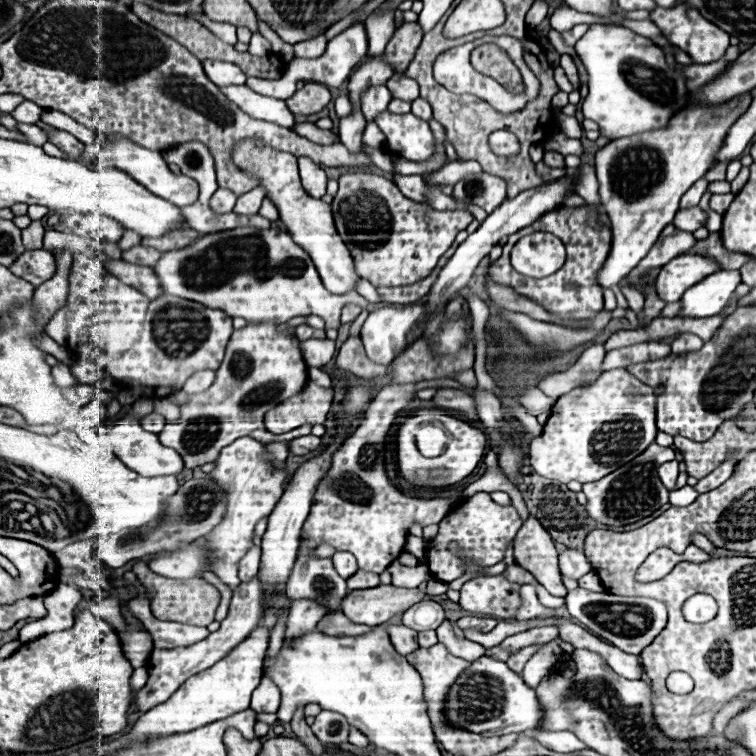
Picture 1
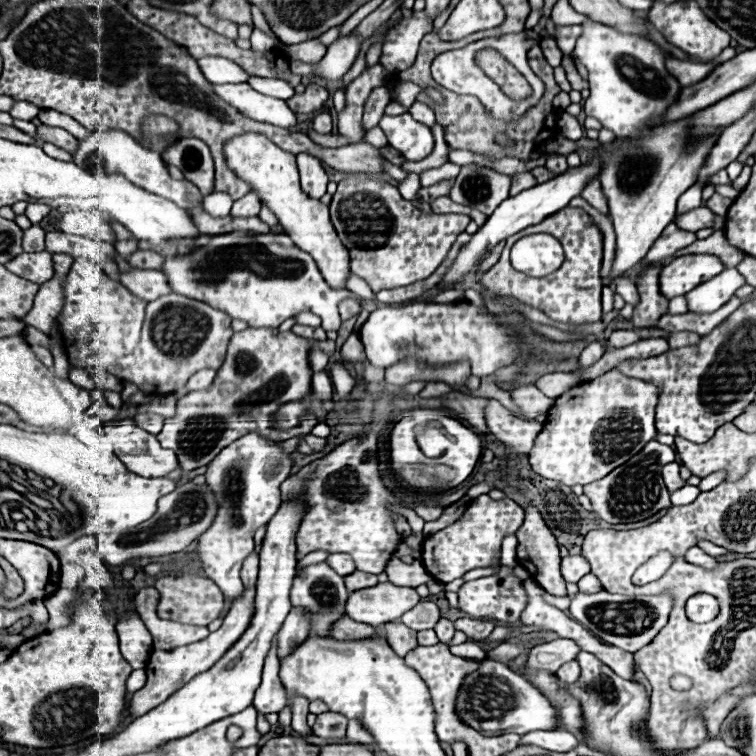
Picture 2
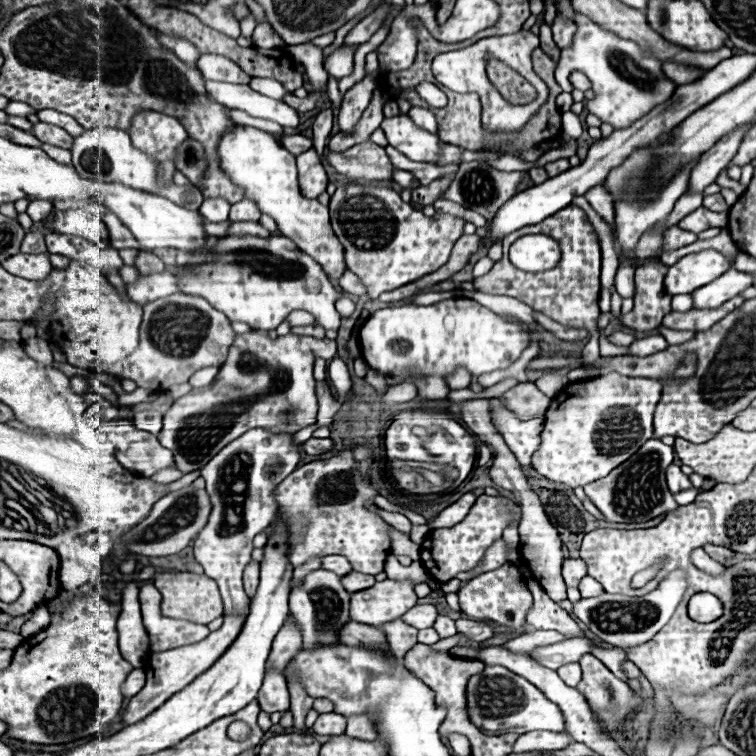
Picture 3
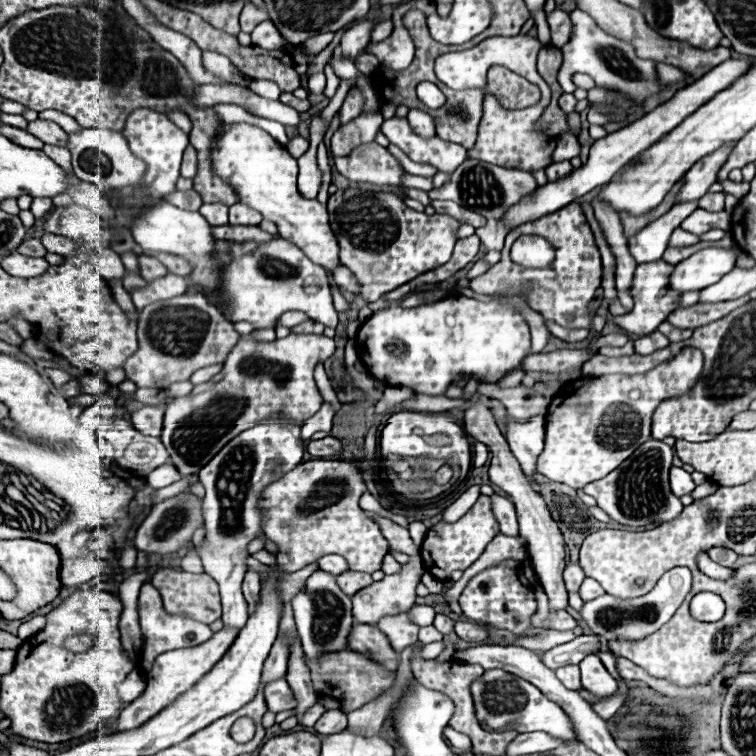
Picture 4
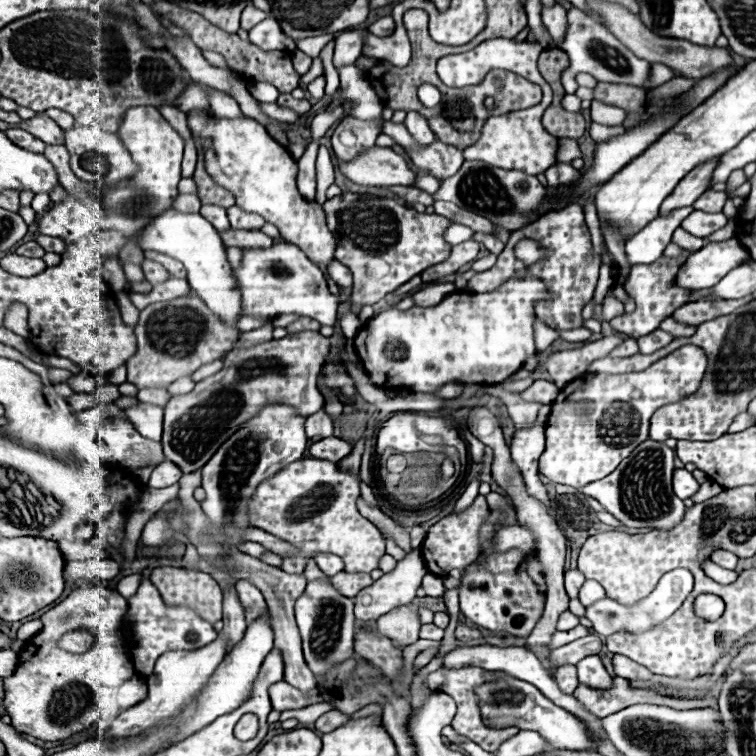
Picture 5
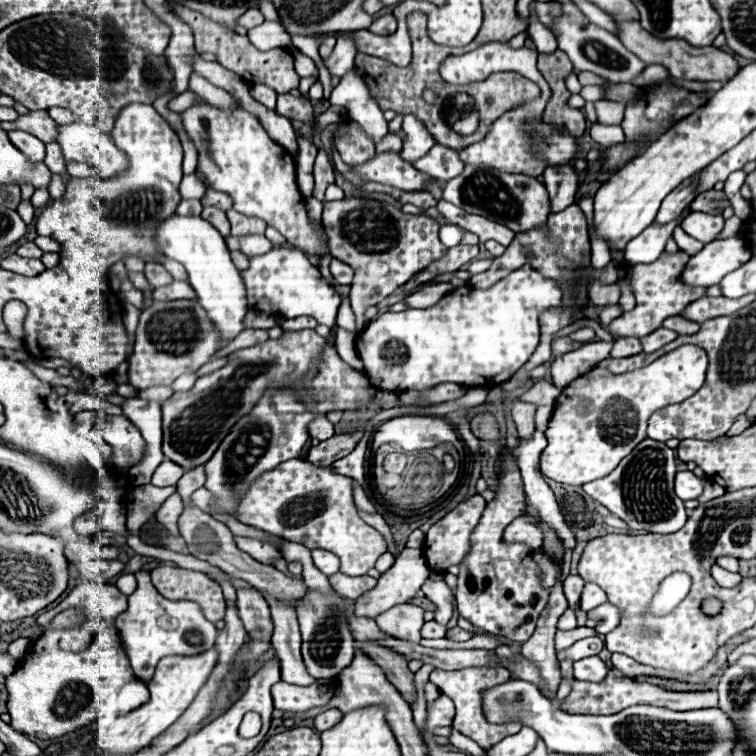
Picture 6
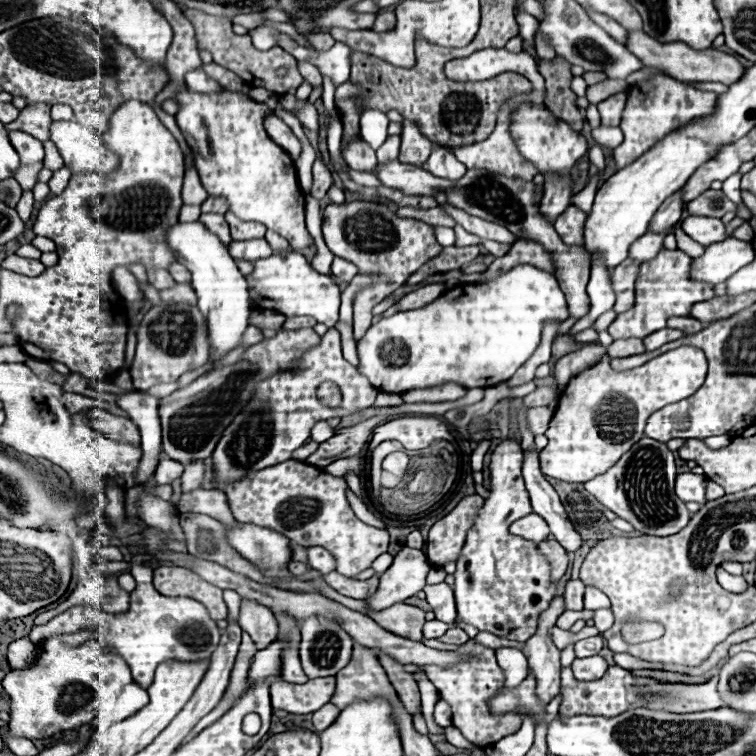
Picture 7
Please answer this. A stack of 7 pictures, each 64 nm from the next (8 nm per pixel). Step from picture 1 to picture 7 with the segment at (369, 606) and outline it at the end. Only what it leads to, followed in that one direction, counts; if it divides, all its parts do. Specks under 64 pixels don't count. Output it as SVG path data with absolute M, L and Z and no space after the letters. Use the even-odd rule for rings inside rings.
M404 546L396 556L392 566L380 576L380 586L376 594L366 598L372 610L384 610L396 602L404 602L416 596L426 586L426 574L430 570L428 558L422 550Z

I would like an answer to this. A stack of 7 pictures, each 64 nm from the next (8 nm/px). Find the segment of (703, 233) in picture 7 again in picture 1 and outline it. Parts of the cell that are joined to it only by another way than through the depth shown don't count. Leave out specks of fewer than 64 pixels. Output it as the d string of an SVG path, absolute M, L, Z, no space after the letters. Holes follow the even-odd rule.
M696 206L696 208L678 210L676 220L674 220L674 226L676 226L678 230L684 230L684 232L694 232L694 230L706 226L706 220L708 220L706 212L704 212L700 206Z

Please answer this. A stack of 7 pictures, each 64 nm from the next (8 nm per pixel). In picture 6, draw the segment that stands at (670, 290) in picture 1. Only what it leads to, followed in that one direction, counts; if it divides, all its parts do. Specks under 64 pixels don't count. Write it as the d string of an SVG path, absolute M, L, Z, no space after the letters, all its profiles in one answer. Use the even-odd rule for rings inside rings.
M726 238L714 240L706 244L696 256L692 256L686 264L682 280L692 286L714 286L728 274L746 264L752 258L748 246L742 238Z

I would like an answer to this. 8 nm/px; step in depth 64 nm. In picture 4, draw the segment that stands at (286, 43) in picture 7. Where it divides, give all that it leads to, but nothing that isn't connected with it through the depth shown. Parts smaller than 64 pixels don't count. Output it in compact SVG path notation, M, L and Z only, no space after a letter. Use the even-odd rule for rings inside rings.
M360 22L356 26L352 26L350 30L344 32L340 44L336 46L334 50L334 58L348 58L348 60L354 60L364 48L366 44L370 42L370 32L374 28L374 22Z

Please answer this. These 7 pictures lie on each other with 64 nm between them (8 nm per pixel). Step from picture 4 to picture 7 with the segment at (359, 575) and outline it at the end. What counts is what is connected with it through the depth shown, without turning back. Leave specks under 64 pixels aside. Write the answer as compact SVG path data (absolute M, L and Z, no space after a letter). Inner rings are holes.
M330 572L328 576L324 576L324 580L336 592L340 592L348 598L360 598L360 600L366 600L368 596L372 596L372 592L376 592L376 584L378 584L378 576L372 576L368 580L352 580L352 578L340 576L338 572Z

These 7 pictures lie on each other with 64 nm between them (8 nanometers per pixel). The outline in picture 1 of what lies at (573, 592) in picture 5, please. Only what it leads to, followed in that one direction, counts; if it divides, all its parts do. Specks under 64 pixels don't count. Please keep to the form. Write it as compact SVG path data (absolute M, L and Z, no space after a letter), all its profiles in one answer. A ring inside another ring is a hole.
M564 550L560 554L560 570L562 570L564 576L578 580L580 576L588 574L592 570L592 566L586 560L584 552L580 552L580 550Z

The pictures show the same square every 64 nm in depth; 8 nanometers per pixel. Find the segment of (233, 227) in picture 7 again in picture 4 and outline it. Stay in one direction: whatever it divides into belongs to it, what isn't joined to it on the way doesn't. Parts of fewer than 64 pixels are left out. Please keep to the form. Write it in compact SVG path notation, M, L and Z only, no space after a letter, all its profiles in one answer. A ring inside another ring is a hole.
M240 202L230 206L230 224L232 226L258 226L260 222L262 222L260 212L250 210L248 206L244 206Z

